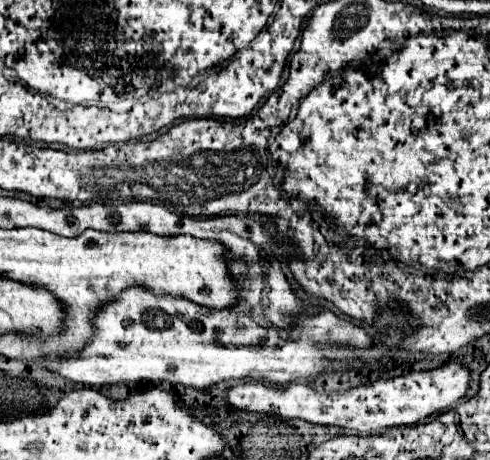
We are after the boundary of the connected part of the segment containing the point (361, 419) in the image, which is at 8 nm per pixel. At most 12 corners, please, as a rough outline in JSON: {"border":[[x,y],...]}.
{"border":[[462,365],[380,379],[346,393],[244,383],[228,405],[362,435],[450,409]]}

